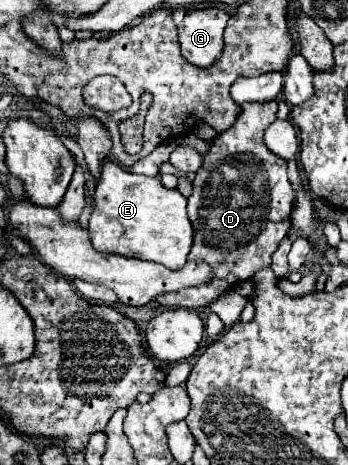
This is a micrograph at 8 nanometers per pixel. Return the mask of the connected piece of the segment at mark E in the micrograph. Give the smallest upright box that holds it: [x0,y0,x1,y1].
[90,161,194,270]

